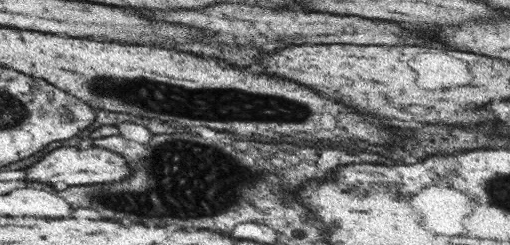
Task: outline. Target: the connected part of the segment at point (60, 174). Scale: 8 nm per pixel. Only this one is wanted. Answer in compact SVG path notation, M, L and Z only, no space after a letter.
M77 146L59 147L44 154L31 166L23 169L26 181L38 183L64 183L64 185L94 185L94 183L112 183L122 181L130 175L131 169L122 155L109 149L92 146L80 150Z

